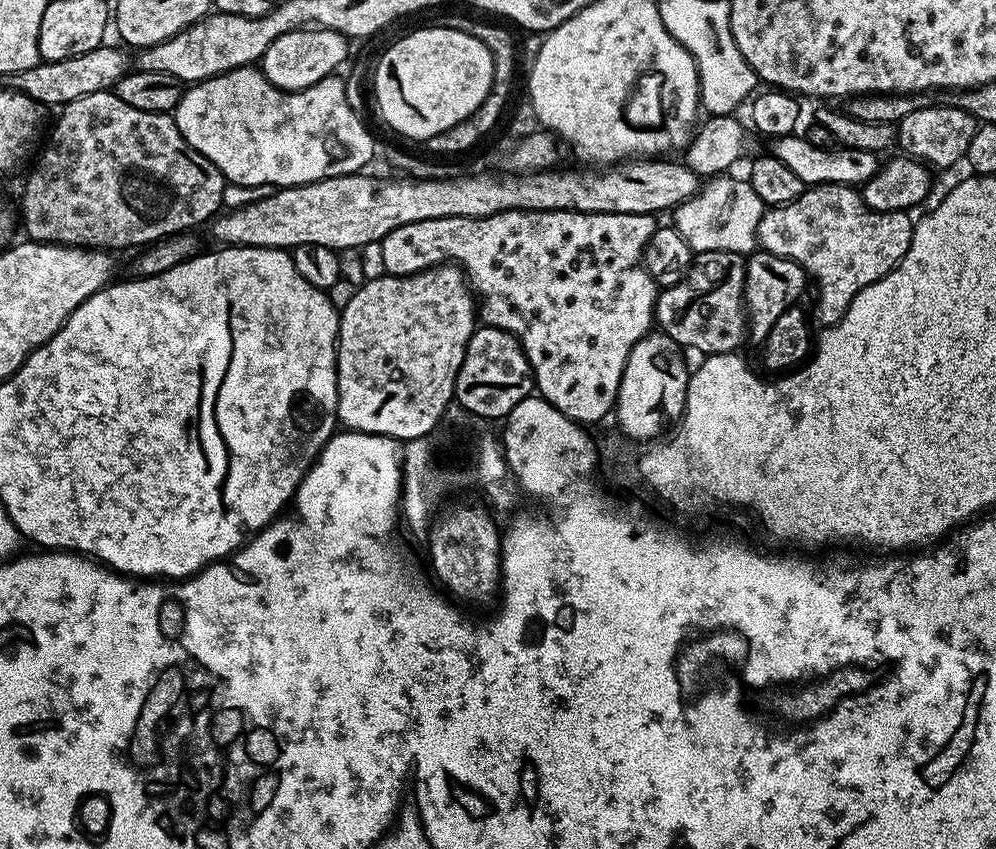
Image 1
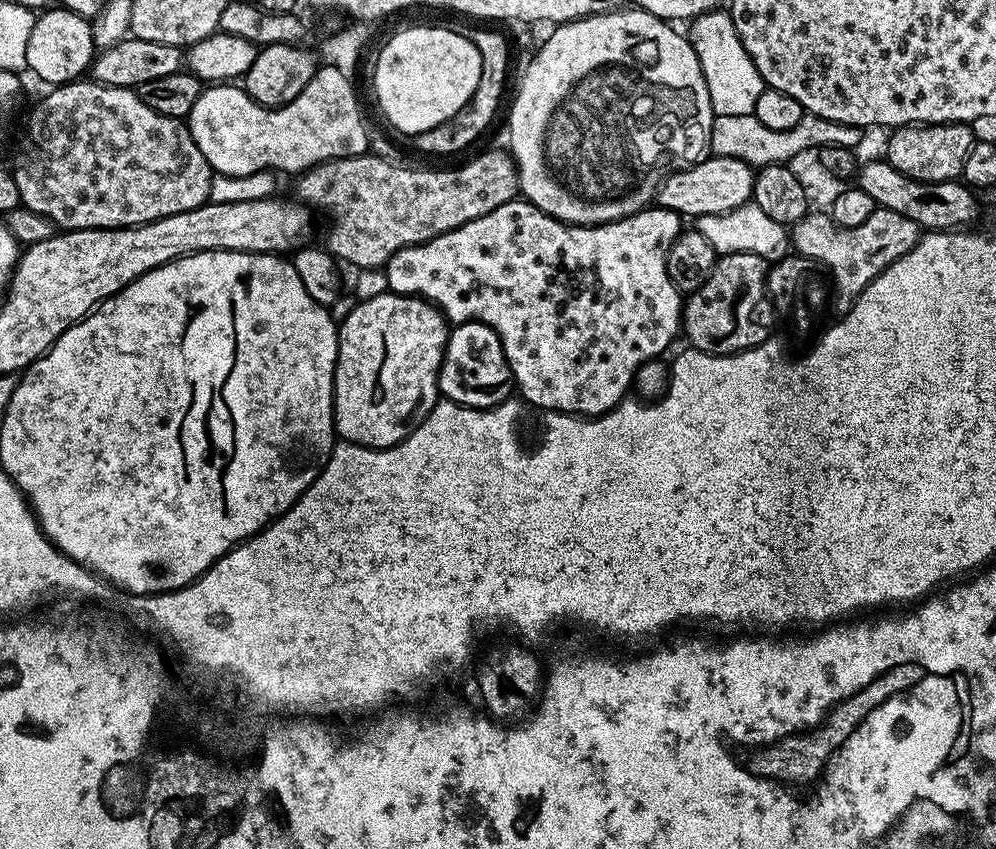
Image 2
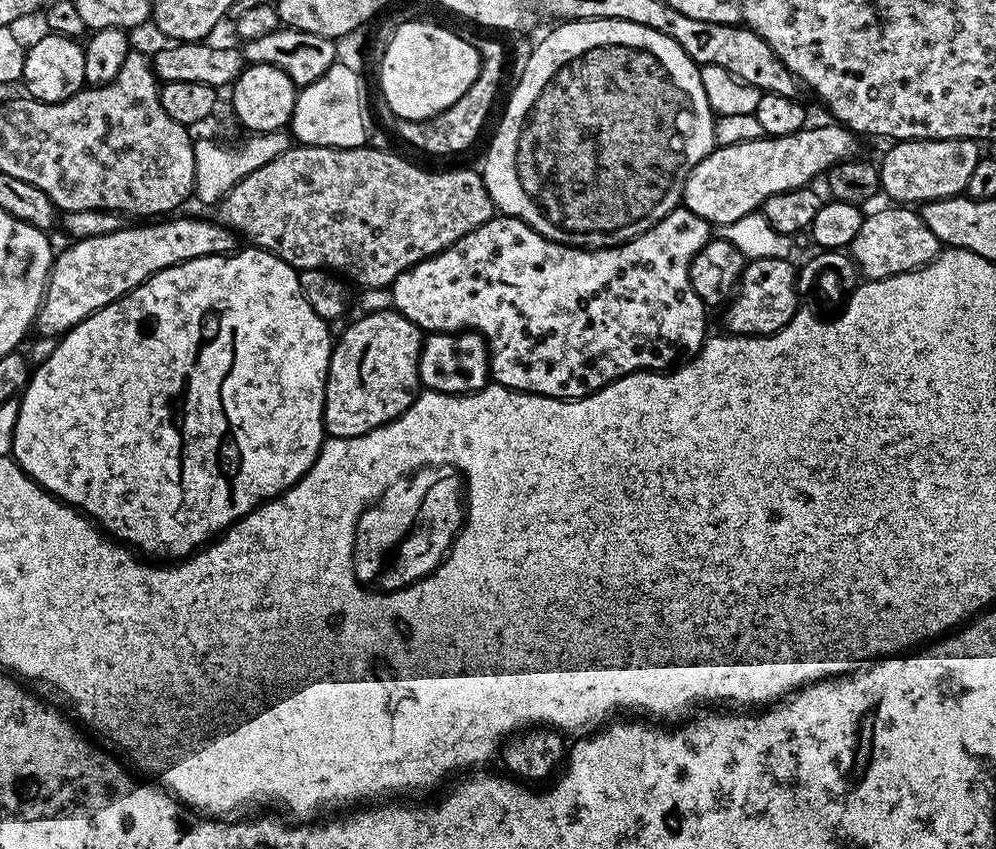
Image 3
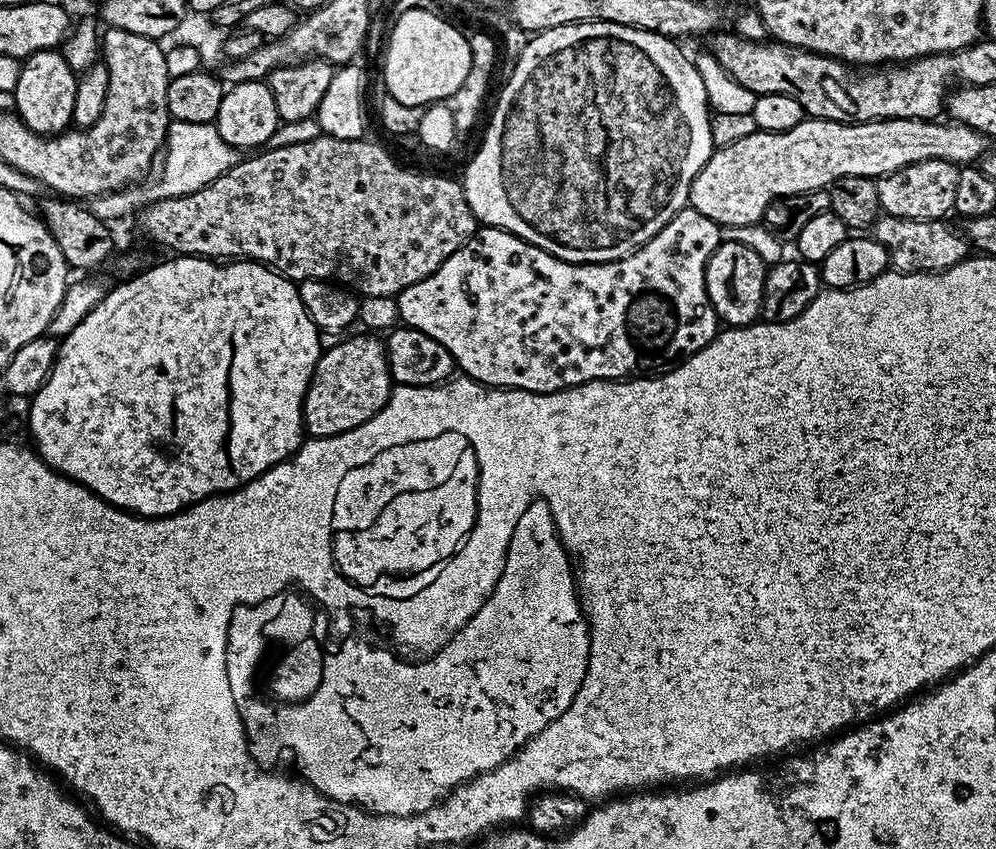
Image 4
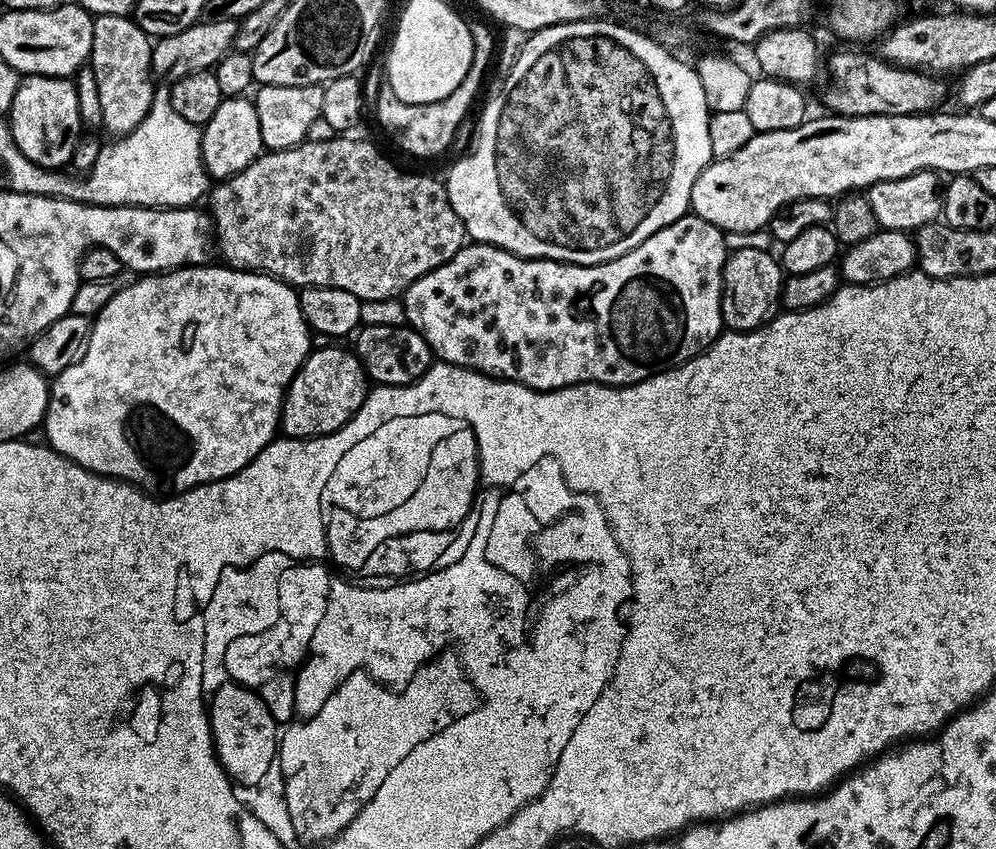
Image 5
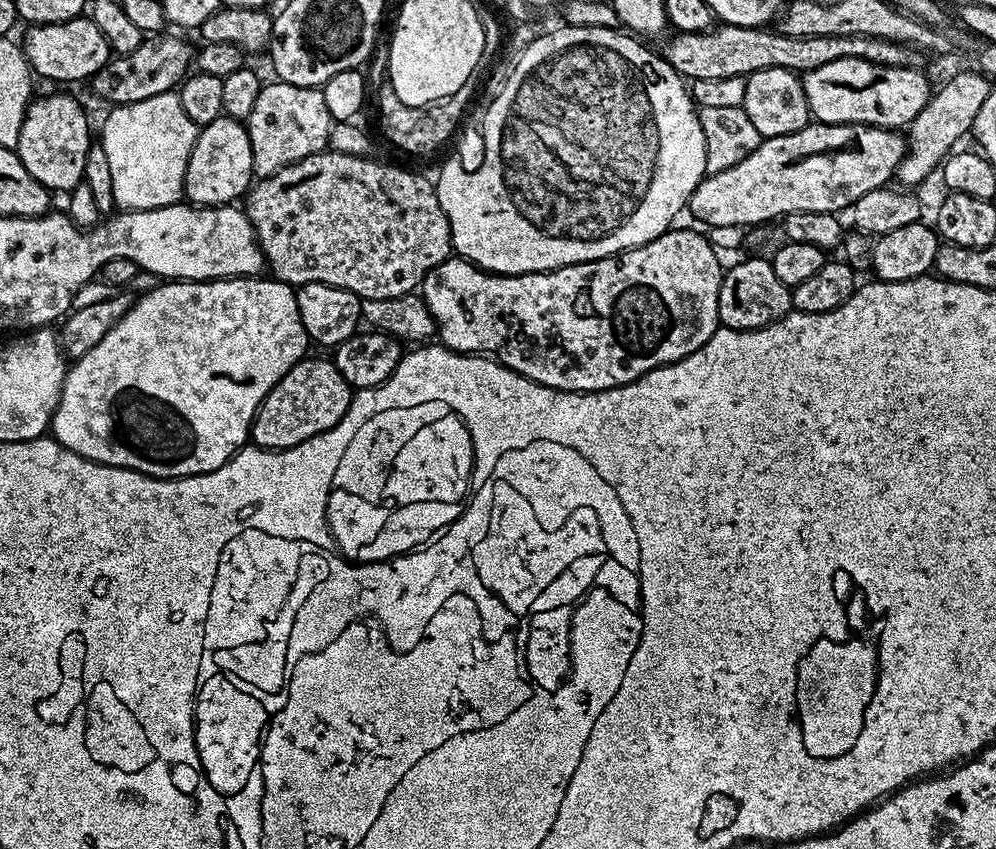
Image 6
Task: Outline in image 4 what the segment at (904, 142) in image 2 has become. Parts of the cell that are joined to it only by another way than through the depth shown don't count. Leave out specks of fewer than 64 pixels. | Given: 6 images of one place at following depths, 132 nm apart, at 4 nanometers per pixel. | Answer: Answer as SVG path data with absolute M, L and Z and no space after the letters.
M923 160L902 166L890 174L876 180L878 186L878 202L881 213L898 218L914 218L915 220L944 220L947 212L954 209L954 194L958 187L960 168L949 160Z

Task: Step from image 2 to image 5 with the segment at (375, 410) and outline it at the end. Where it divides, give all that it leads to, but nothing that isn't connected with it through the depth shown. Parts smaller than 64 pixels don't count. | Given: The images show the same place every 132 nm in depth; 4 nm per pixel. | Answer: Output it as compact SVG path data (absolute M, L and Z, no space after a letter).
M338 346L309 351L304 365L294 374L294 378L288 384L288 391L284 394L284 407L280 409L279 431L285 437L293 440L307 440L314 436L328 436L336 432L348 421L352 415L362 406L362 402L370 391L368 375L364 373L364 367L355 351Z

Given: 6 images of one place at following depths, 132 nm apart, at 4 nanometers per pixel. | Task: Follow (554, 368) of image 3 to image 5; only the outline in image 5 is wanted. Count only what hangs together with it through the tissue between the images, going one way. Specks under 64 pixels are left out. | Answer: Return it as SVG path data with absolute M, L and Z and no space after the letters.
M685 214L670 226L650 234L634 250L619 256L617 260L607 260L604 264L565 264L563 260L529 260L526 256L516 256L513 252L502 250L493 244L465 243L442 266L430 270L418 278L402 293L404 314L407 323L426 338L432 348L433 357L446 364L457 364L460 368L471 368L497 380L512 380L516 384L525 384L538 392L551 392L557 388L571 388L574 384L606 384L609 386L627 386L655 376L667 368L676 368L695 358L699 352L710 348L717 336L721 335L724 319L720 313L720 291L724 277L726 249L724 235L718 226L706 222L695 214Z

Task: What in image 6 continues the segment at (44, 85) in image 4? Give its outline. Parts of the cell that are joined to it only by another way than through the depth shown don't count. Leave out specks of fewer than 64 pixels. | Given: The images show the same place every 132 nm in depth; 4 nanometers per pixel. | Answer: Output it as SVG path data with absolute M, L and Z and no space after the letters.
M44 96L29 103L14 151L44 188L68 194L83 181L89 143L88 116L83 106L72 96Z

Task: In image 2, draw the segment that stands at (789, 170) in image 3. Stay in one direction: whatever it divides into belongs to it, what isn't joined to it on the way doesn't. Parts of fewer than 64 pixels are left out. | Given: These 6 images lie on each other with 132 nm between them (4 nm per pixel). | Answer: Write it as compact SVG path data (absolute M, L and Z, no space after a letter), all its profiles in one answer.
M709 155L698 164L691 164L680 172L670 172L663 177L660 189L656 191L655 203L672 212L679 212L684 218L722 215L751 201L753 179L754 169L751 164L738 158Z

